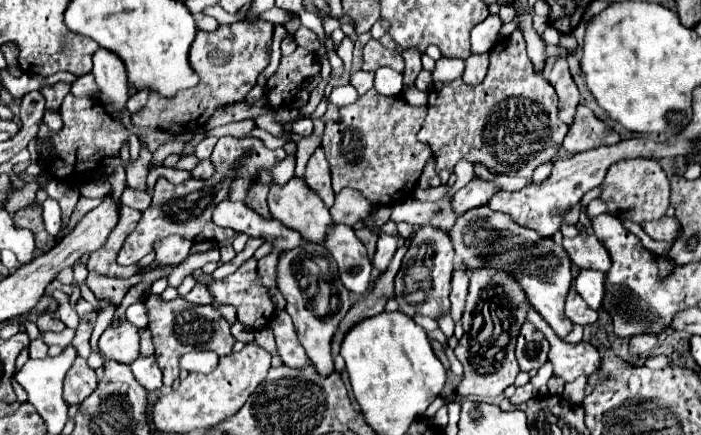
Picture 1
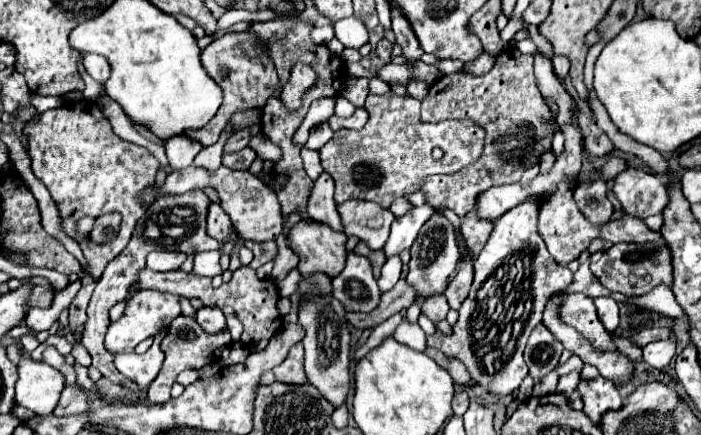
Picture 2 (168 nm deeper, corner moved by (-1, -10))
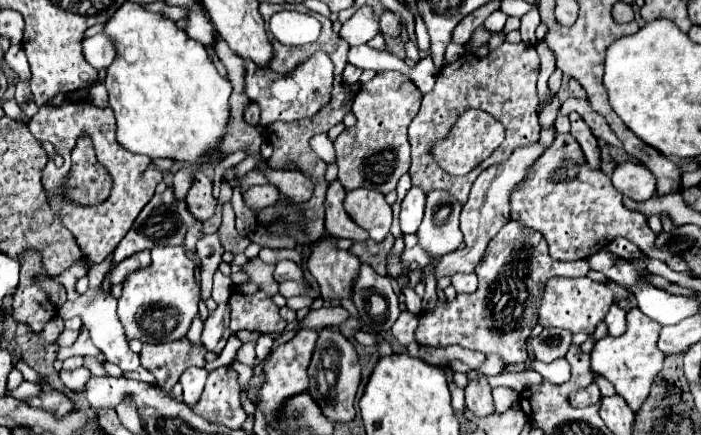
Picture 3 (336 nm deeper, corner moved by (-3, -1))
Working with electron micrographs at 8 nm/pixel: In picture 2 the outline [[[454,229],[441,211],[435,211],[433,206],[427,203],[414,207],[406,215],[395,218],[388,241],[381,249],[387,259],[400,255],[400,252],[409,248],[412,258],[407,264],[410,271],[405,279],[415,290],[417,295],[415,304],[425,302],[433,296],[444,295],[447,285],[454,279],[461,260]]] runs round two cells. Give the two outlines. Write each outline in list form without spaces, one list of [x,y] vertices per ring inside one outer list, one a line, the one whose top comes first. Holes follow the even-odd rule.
[[[425,203],[423,206],[417,206],[411,209],[410,213],[401,217],[396,217],[388,241],[381,249],[386,259],[400,255],[400,252],[406,250],[414,244],[422,225],[435,213],[432,205]]]
[[[435,211],[431,218],[422,225],[419,234],[410,247],[412,258],[410,258],[408,276],[406,282],[410,284],[417,295],[415,304],[425,302],[433,296],[444,295],[446,287],[456,275],[461,255],[455,237],[455,228],[441,211]]]

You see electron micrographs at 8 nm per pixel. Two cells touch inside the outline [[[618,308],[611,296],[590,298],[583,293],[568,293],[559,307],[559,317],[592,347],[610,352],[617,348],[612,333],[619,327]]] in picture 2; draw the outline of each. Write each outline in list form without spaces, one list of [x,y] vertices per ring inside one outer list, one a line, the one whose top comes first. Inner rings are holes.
[[[568,293],[559,307],[559,317],[566,325],[573,326],[592,347],[606,352],[615,351],[616,344],[600,322],[593,298],[583,293]]]
[[[611,296],[593,298],[594,306],[600,322],[609,333],[613,333],[619,327],[619,307]]]

